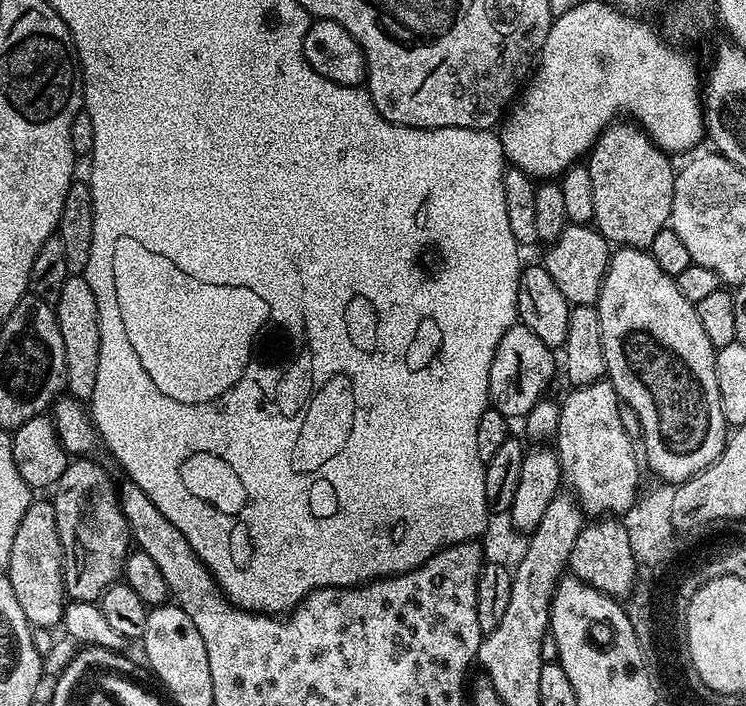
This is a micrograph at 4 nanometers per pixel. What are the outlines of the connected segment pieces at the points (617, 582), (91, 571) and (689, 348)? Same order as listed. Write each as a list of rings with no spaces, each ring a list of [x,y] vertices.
[[[596,518],[585,523],[584,529],[578,534],[578,542],[574,542],[572,556],[568,559],[571,575],[585,580],[591,588],[604,592],[608,596],[624,598],[632,592],[638,579],[637,549],[633,547],[632,534],[623,523],[616,518]]]
[[[76,458],[66,466],[62,478],[54,486],[55,492],[67,599],[99,601],[100,595],[121,579],[124,559],[130,551],[130,533],[120,509],[117,485],[108,481],[107,470],[95,464],[92,458]]]
[[[617,247],[611,253],[608,269],[604,275],[604,281],[600,287],[600,296],[596,299],[595,305],[598,314],[602,318],[602,348],[606,354],[606,366],[608,367],[606,376],[612,381],[614,390],[620,396],[621,401],[629,403],[634,408],[638,418],[641,420],[642,456],[648,464],[661,476],[660,480],[669,485],[681,484],[684,480],[689,480],[694,474],[706,470],[722,454],[724,441],[730,435],[730,426],[722,414],[722,402],[718,394],[718,378],[716,377],[716,349],[713,348],[710,338],[706,338],[706,333],[702,331],[702,322],[698,322],[696,305],[691,304],[686,298],[682,298],[682,290],[678,290],[674,277],[666,274],[658,262],[654,262],[651,251],[643,248]]]

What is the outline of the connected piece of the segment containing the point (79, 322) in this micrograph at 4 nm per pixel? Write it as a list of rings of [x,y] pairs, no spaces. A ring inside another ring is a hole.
[[[69,275],[68,281],[62,286],[62,294],[58,298],[57,304],[54,305],[56,317],[58,318],[58,330],[62,330],[62,346],[66,346],[66,392],[71,399],[81,402],[91,401],[94,394],[94,381],[98,378],[98,346],[100,345],[100,323],[98,322],[98,302],[94,302],[94,290],[90,290],[90,282],[84,279],[83,275]]]

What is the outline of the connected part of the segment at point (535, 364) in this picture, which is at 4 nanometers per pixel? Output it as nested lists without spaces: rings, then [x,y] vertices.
[[[514,323],[510,326],[510,330],[506,330],[506,334],[502,334],[502,342],[498,342],[498,350],[494,350],[494,362],[490,362],[490,386],[488,394],[490,397],[491,407],[497,408],[498,411],[509,418],[523,418],[528,415],[530,410],[534,410],[534,406],[545,395],[544,392],[548,388],[548,383],[555,378],[556,372],[558,376],[558,360],[554,357],[553,349],[546,346],[546,342],[542,342],[542,338],[538,338],[538,334],[534,334],[534,330],[530,330],[522,323]]]

